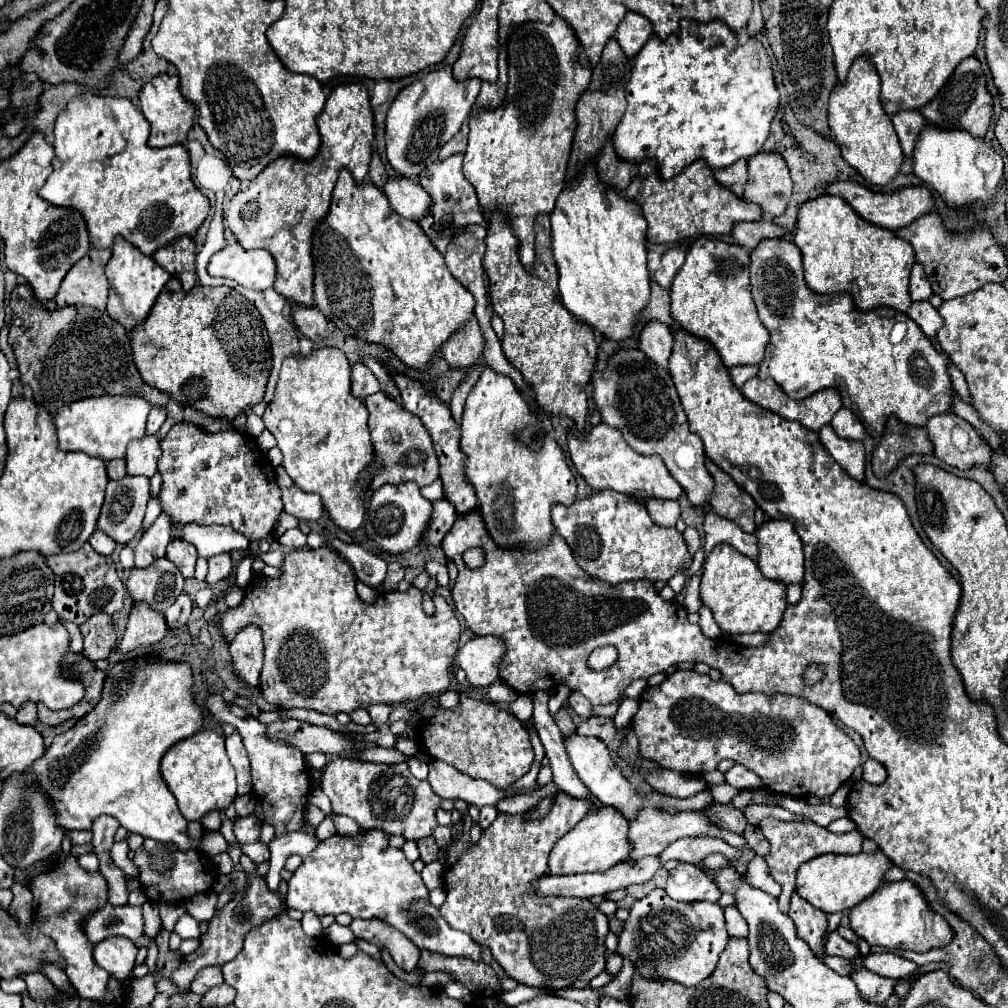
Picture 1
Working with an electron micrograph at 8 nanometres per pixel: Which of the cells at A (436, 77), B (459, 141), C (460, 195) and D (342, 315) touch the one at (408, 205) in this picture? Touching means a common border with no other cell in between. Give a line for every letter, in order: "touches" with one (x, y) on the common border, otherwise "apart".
A: touches (410, 177)
B: apart
C: touches (428, 195)
D: touches (394, 209)

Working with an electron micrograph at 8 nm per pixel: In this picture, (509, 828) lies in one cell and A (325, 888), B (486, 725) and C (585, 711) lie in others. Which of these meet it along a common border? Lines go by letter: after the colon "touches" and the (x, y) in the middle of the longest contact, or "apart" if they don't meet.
A: touches (458, 929)
B: apart
C: apart

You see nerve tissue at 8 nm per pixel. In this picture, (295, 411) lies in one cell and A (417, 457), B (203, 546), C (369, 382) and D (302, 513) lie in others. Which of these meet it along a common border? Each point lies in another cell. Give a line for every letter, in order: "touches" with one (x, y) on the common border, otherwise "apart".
A: touches (369, 430)
B: apart
C: touches (350, 387)
D: touches (310, 492)

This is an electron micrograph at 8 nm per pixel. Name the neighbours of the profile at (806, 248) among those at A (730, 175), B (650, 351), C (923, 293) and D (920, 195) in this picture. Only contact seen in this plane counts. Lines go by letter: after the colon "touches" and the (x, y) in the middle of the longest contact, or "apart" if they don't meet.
A: apart
B: apart
C: touches (909, 283)
D: touches (857, 213)

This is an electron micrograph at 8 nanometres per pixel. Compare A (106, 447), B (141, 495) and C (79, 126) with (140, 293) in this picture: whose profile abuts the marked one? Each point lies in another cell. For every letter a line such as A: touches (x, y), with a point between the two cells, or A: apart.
A: apart
B: apart
C: touches (132, 245)

